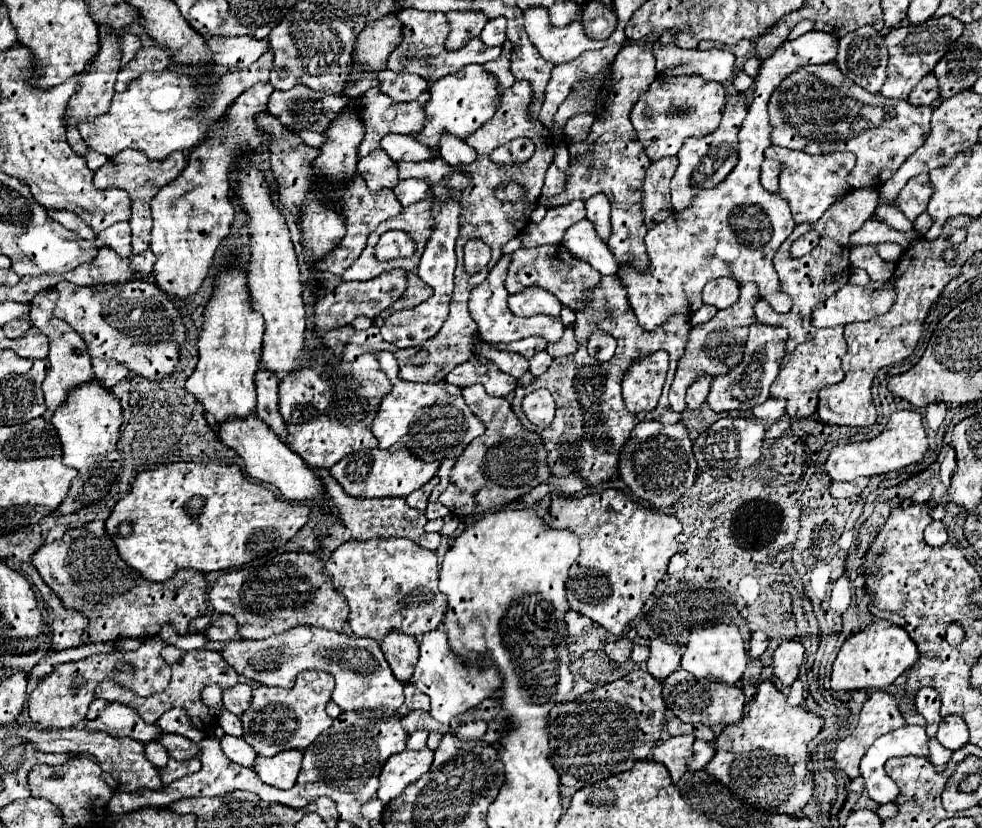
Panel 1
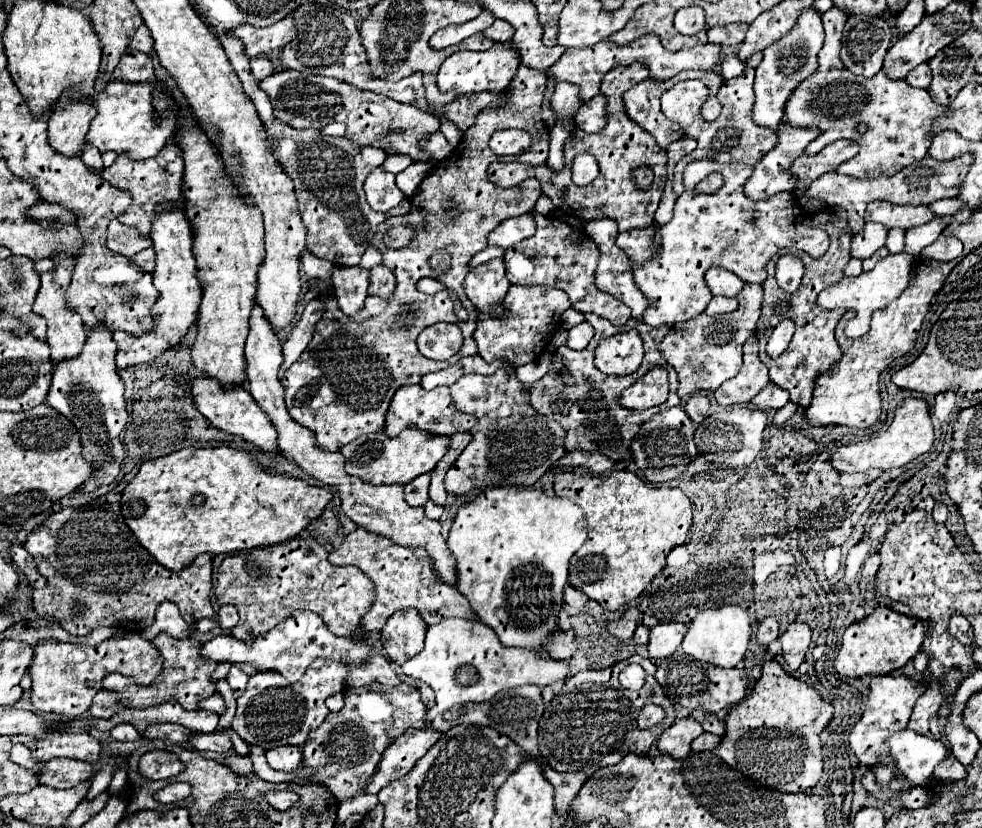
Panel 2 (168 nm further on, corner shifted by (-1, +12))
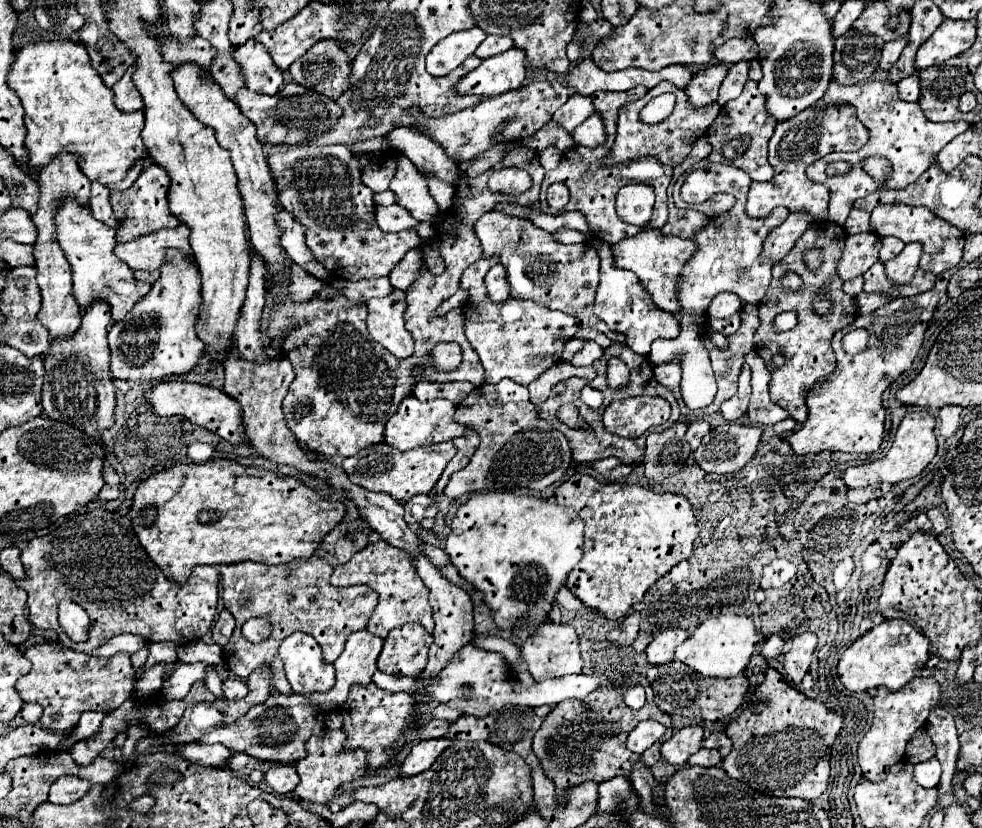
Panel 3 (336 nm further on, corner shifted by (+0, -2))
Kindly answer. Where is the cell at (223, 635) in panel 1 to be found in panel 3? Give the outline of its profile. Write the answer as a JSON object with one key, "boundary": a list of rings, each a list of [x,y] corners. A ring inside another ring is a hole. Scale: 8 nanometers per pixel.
{"boundary":[[[222,610],[216,624],[214,624],[214,628],[212,628],[212,640],[218,646],[224,646],[230,640],[232,632],[234,632],[234,618],[228,610]]]}

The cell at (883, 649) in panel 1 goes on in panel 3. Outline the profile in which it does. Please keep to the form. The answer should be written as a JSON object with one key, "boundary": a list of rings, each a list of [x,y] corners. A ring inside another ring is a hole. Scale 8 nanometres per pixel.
{"boundary":[[[884,620],[846,648],[838,662],[838,678],[850,692],[866,692],[878,686],[900,690],[914,678],[916,670],[924,668],[928,658],[928,640],[922,632],[906,620]]]}

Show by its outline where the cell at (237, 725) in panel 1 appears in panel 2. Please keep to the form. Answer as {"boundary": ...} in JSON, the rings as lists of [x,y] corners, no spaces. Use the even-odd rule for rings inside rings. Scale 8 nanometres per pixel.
{"boundary":[[[213,694],[209,698],[203,698],[199,702],[199,708],[201,710],[211,710],[211,712],[217,712],[217,714],[223,714],[225,712],[225,702],[223,702],[221,694]]]}

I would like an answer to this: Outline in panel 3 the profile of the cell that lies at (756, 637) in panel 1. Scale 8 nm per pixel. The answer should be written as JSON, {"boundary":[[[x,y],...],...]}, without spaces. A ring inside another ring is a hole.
{"boundary":[[[768,636],[762,646],[762,656],[770,660],[770,658],[778,658],[782,652],[784,652],[784,640],[780,636]]]}

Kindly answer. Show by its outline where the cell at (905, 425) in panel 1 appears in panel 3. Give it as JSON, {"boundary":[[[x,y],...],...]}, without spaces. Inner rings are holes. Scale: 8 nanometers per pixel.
{"boundary":[[[908,412],[900,426],[898,426],[898,432],[896,432],[896,438],[894,438],[894,444],[892,448],[888,450],[886,456],[878,458],[878,460],[872,460],[868,464],[862,464],[862,466],[850,466],[846,472],[844,472],[844,482],[848,488],[864,488],[864,486],[870,486],[870,484],[882,484],[882,482],[888,482],[888,484],[896,484],[900,480],[906,480],[906,478],[914,478],[918,476],[930,462],[932,458],[936,456],[936,436],[934,436],[934,416],[930,412]]]}

